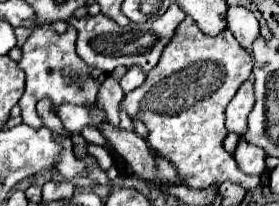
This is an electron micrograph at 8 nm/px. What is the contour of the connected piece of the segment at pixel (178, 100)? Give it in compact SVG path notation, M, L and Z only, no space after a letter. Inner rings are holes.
M187 16L163 48L159 64L147 72L147 80L125 94L121 110L125 110L131 120L137 118L147 126L149 146L177 166L189 188L201 190L215 182L231 180L253 190L259 186L259 178L241 172L235 158L223 148L227 136L225 106L249 78L251 68L251 54L227 28L217 36L207 36L195 26L195 20Z

